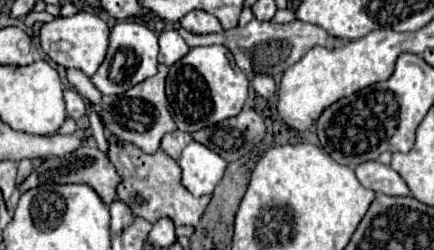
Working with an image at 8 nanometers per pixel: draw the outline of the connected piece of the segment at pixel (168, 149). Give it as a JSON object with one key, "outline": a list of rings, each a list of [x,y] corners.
{"outline":[[[171,131],[171,133],[167,133],[167,135],[163,137],[161,149],[163,149],[165,153],[169,153],[173,159],[179,159],[183,147],[185,147],[187,143],[191,143],[191,141],[193,141],[193,139],[191,139],[189,133],[183,133],[183,131]]]}

